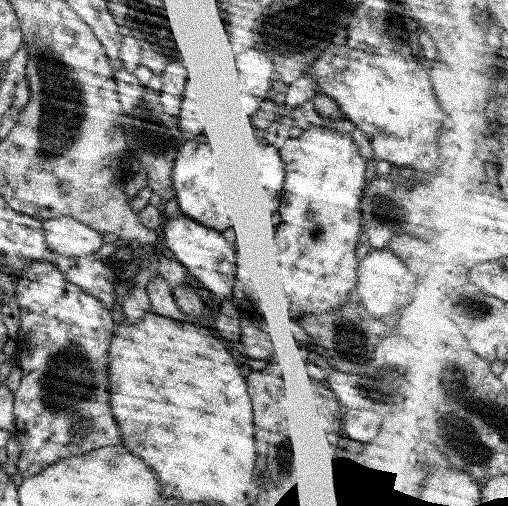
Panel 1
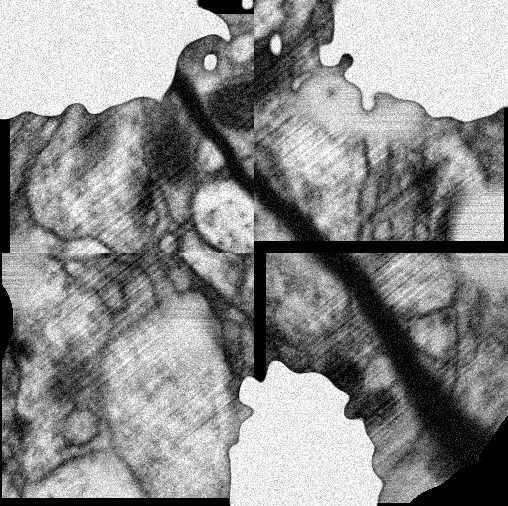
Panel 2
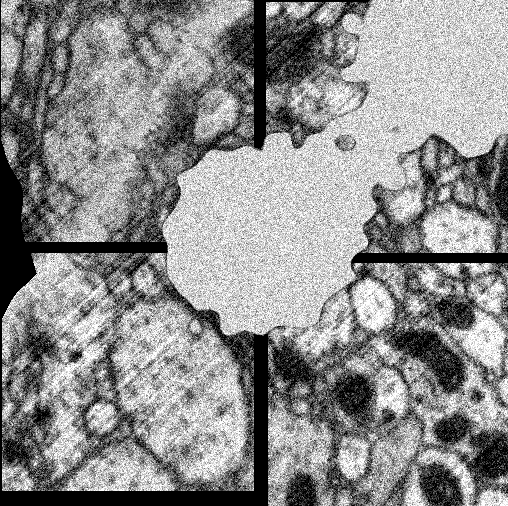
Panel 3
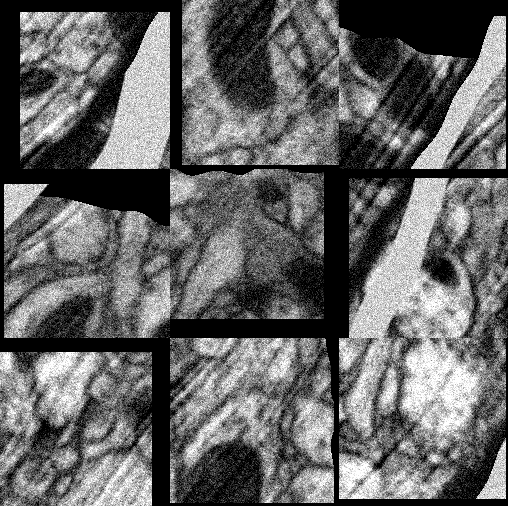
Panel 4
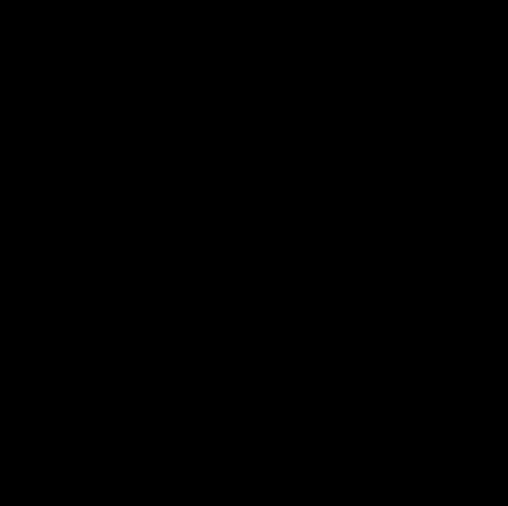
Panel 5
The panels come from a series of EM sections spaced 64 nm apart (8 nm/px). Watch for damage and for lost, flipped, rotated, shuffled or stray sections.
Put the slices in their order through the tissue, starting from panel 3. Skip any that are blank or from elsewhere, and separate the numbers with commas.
3, 2, 1, 4

